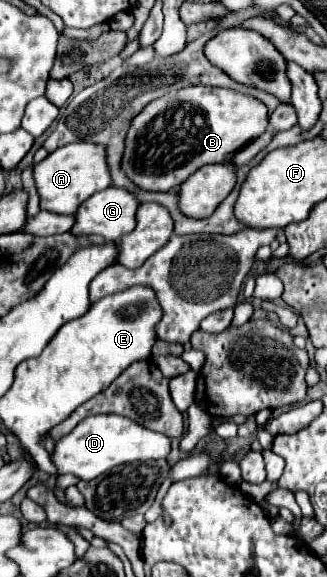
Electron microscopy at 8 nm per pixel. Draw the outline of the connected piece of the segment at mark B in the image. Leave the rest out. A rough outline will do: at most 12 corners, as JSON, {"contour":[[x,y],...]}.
{"contour":[[185,87],[131,121],[123,173],[177,191],[267,129],[267,107]]}

